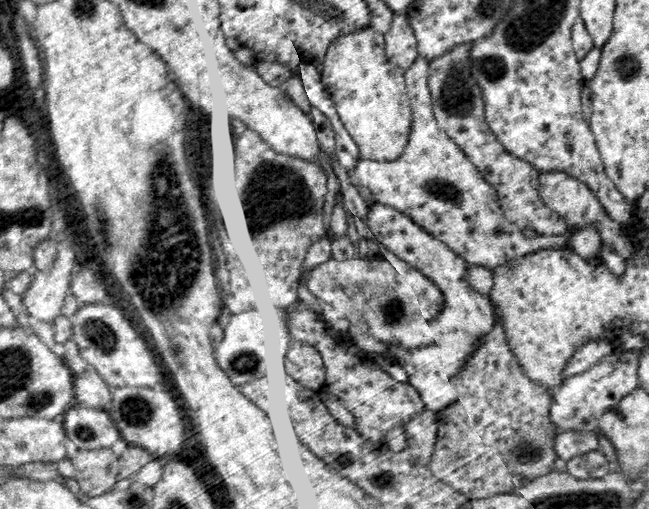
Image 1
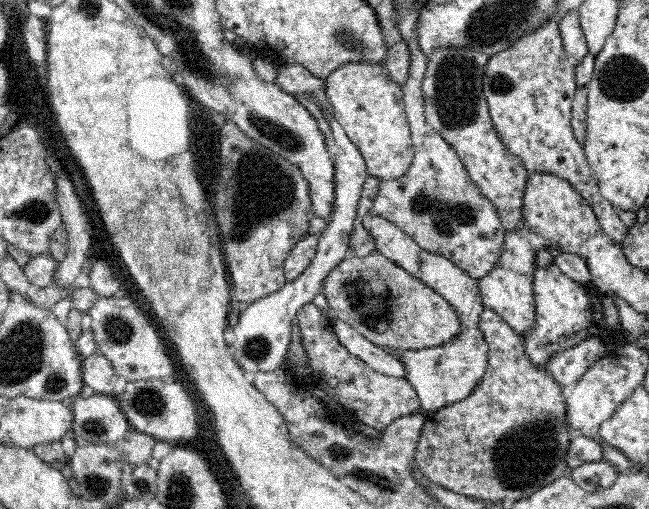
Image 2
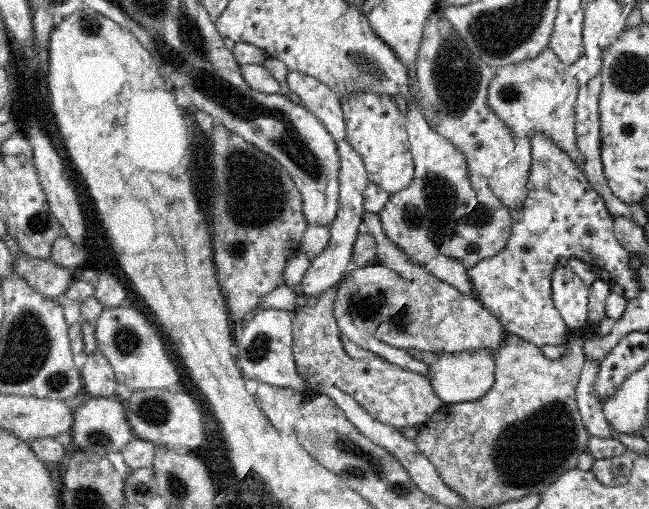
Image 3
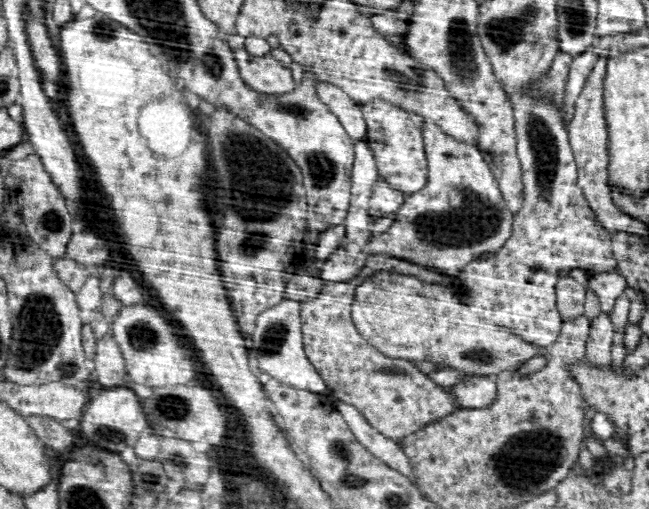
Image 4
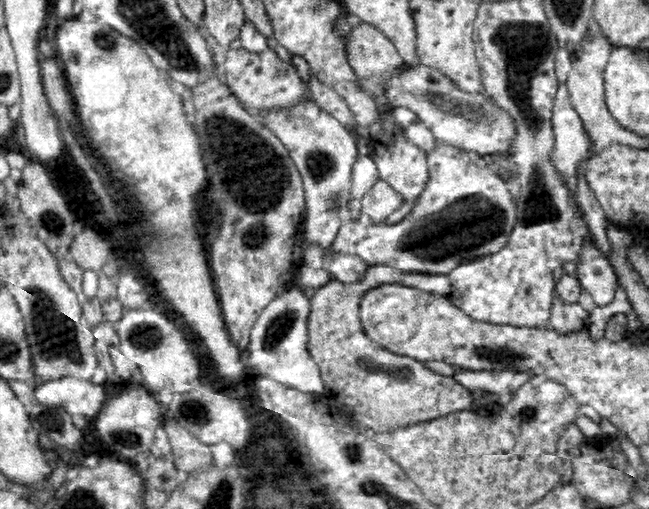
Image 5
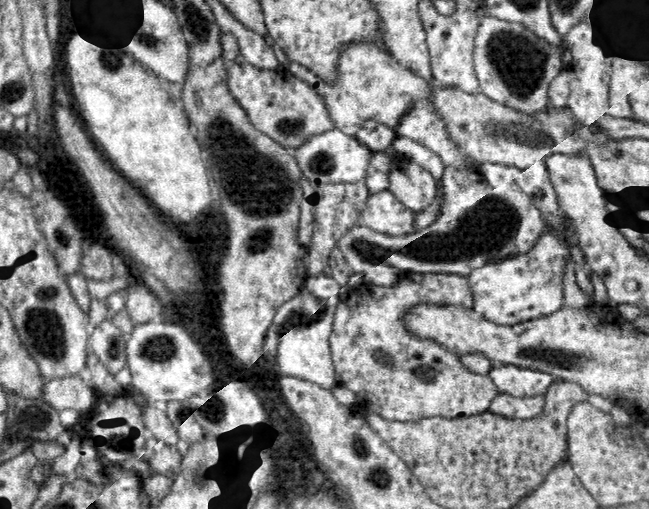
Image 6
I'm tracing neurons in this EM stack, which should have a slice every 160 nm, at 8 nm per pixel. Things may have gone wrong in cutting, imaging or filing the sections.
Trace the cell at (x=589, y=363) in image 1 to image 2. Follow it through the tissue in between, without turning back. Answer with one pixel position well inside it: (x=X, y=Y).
(x=567, y=367)

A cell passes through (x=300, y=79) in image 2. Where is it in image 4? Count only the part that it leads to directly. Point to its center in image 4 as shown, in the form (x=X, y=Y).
(x=349, y=112)

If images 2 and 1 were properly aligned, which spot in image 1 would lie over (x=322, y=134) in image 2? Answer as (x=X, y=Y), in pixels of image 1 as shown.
(x=323, y=123)

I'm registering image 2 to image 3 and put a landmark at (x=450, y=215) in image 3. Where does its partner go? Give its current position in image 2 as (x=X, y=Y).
(x=455, y=209)

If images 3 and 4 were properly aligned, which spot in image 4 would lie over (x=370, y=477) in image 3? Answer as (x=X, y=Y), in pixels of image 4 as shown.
(x=365, y=483)

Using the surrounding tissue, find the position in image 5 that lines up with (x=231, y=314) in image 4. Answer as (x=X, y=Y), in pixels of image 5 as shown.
(x=223, y=312)

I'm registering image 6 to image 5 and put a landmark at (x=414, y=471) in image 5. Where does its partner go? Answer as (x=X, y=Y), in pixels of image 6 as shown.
(x=414, y=462)

